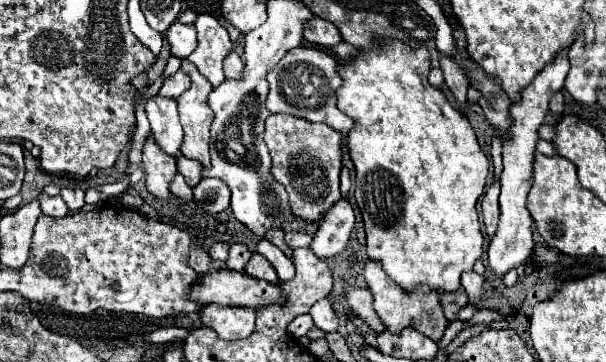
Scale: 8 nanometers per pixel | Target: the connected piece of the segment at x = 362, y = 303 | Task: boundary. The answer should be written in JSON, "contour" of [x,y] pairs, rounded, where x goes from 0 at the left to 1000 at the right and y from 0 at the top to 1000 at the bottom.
{"contour":[[[579,793],[573,809],[573,831],[583,854],[586,870],[592,870],[619,920],[632,920],[635,898],[632,887],[622,876],[619,854],[616,854],[616,815],[609,798],[592,798],[592,793]]]}

